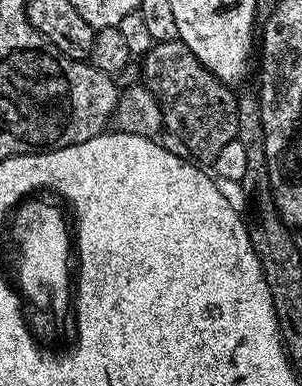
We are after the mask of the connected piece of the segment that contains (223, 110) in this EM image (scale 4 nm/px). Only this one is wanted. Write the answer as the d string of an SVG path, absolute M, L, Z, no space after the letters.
M178 40L156 42L147 54L142 55L141 69L141 84L157 100L157 104L161 108L166 133L171 133L188 150L186 153L192 159L198 160L200 163L207 162L203 164L214 163L215 157L221 152L223 146L238 139L237 112L239 111L239 103L237 94L231 91L234 89L228 83L209 73L201 60L189 50L184 42Z

